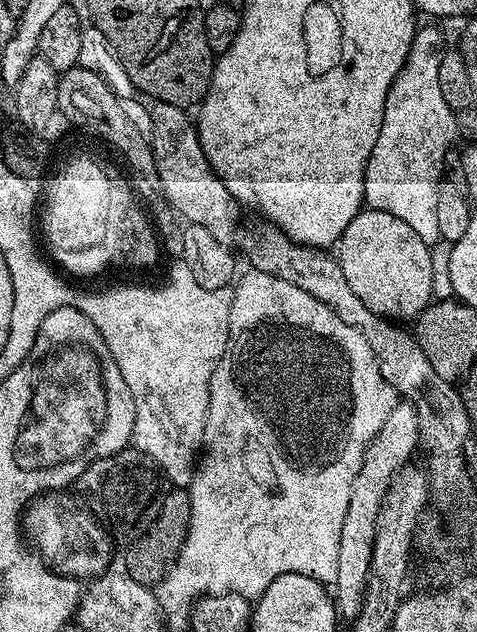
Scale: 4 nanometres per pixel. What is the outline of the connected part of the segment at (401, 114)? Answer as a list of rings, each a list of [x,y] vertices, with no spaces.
[[[421,25],[417,29],[414,40],[410,44],[410,52],[404,61],[404,67],[398,72],[386,96],[382,128],[378,132],[374,152],[370,152],[368,157],[364,173],[364,206],[367,209],[380,209],[382,212],[390,212],[391,215],[398,216],[403,223],[410,224],[419,239],[431,248],[436,246],[435,242],[441,241],[438,232],[438,192],[442,185],[440,173],[446,169],[446,162],[440,158],[440,154],[449,157],[452,141],[456,138],[458,118],[456,114],[448,118],[448,113],[452,109],[450,104],[446,104],[446,96],[432,98],[432,94],[428,94],[428,90],[420,90],[420,86],[428,86],[428,82],[438,81],[438,64],[445,49],[444,38],[434,27]]]

